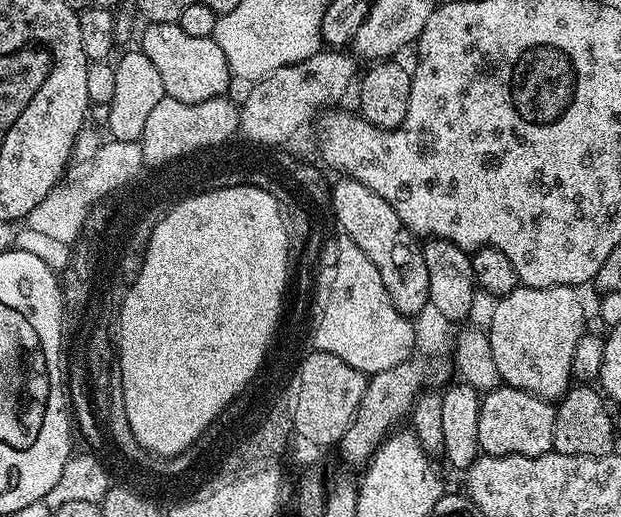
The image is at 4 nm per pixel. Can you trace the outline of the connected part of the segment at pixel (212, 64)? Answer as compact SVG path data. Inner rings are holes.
M152 22L144 27L139 42L137 38L137 46L145 56L149 56L149 61L157 68L166 97L181 100L189 105L197 104L201 100L221 98L228 93L227 85L233 82L233 75L225 60L225 52L221 52L221 48L217 48L214 37L189 36L187 33L181 32L178 22Z

